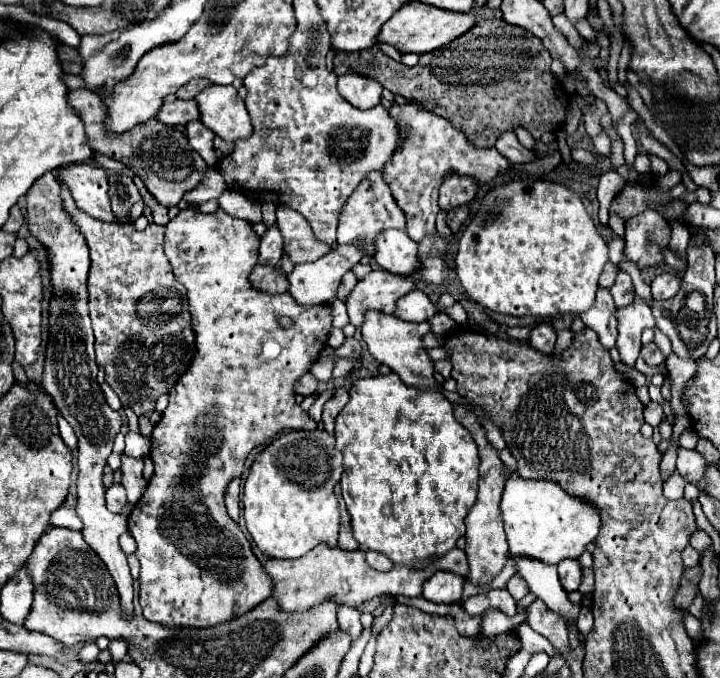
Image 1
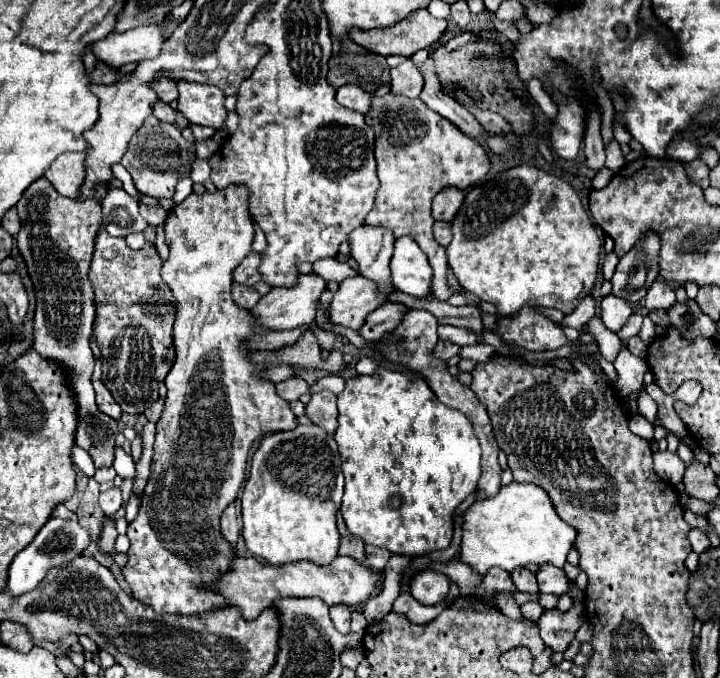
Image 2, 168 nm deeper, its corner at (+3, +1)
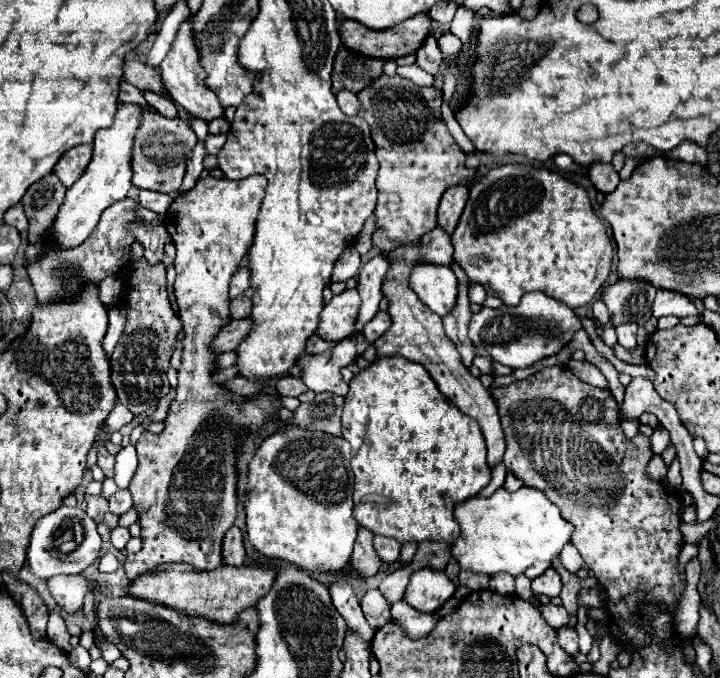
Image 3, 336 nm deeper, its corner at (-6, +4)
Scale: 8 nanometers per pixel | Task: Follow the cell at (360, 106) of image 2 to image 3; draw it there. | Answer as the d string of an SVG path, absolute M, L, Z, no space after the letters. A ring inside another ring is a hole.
M342 89L338 95L338 105L340 105L340 109L346 113L346 115L356 115L358 111L360 111L360 99L358 99L358 95L356 93L352 93L352 91L348 91L348 89Z

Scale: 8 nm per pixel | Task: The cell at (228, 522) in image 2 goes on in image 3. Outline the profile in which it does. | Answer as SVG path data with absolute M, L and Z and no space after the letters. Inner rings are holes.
M230 527L222 541L222 555L226 565L244 565L246 551L242 545L242 531L238 527Z

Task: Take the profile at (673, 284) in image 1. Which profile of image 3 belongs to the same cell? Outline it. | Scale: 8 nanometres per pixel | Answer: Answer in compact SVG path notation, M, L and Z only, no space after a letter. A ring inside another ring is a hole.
M658 289L654 305L652 305L652 313L654 313L656 319L664 317L664 315L676 315L676 317L694 315L694 317L700 317L700 313L694 307L690 297L684 297L684 293L676 293L676 291L668 291L668 289Z

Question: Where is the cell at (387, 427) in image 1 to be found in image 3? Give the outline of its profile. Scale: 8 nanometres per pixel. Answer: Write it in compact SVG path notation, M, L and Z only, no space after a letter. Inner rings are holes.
M402 355L378 357L368 369L354 375L342 413L342 437L352 445L354 519L374 535L392 537L398 543L454 543L460 537L454 507L490 483L486 441L478 423L466 413L460 413L438 391L420 363L412 363Z

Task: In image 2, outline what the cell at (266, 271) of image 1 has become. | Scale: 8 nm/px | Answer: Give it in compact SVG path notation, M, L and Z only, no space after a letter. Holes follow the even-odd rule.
M237 284L233 286L231 296L233 296L235 304L239 304L239 308L243 308L243 310L251 310L259 302L259 298L261 298L255 290L251 290L247 286L237 286Z

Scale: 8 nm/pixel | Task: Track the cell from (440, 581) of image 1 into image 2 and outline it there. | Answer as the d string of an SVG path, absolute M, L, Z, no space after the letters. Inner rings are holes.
M423 570L419 572L419 576L415 576L415 580L411 580L409 592L419 604L435 606L445 600L449 592L449 578L443 572Z

